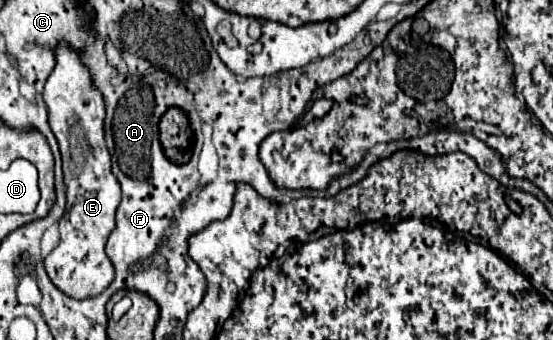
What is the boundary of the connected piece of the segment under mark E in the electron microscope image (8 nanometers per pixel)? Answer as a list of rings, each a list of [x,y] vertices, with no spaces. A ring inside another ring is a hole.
[[[59,43],[57,65],[49,75],[43,101],[49,111],[49,125],[59,141],[63,159],[63,179],[67,187],[67,213],[59,221],[61,241],[45,257],[45,271],[55,287],[73,299],[101,295],[115,279],[113,263],[105,255],[105,241],[115,227],[115,211],[121,201],[121,189],[111,173],[111,155],[105,147],[103,97],[91,87],[91,75],[81,65],[77,53]]]

